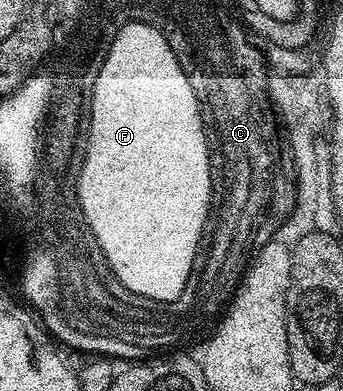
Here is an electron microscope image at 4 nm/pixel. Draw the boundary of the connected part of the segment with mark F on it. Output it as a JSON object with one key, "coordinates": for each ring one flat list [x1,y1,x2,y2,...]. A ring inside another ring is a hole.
{"coordinates":[[150,24,144,28,120,30,104,58,104,66,94,83,94,97,90,99,88,131,84,136,84,155,81,157,82,169,78,175,78,201,84,218,99,243,100,250,107,260,116,279,128,290,143,295,144,298,160,301,183,299,186,284,191,283,192,257,195,256,200,242,200,230,207,224,212,208,206,204,206,163,210,160,207,151,206,130,203,127,202,114,192,86,185,76,180,62,174,57,165,35]]}

